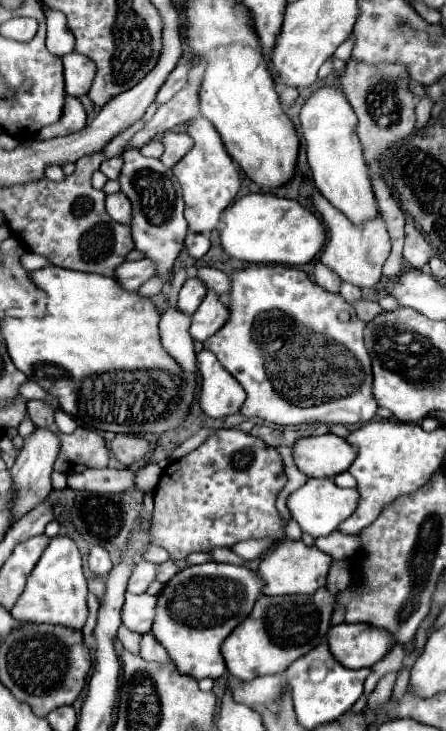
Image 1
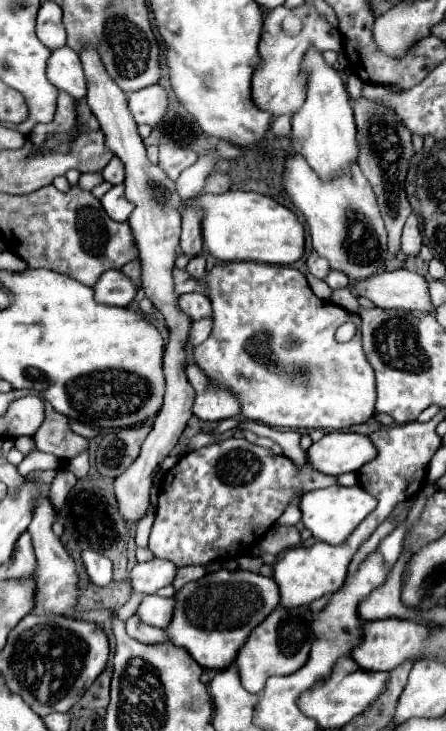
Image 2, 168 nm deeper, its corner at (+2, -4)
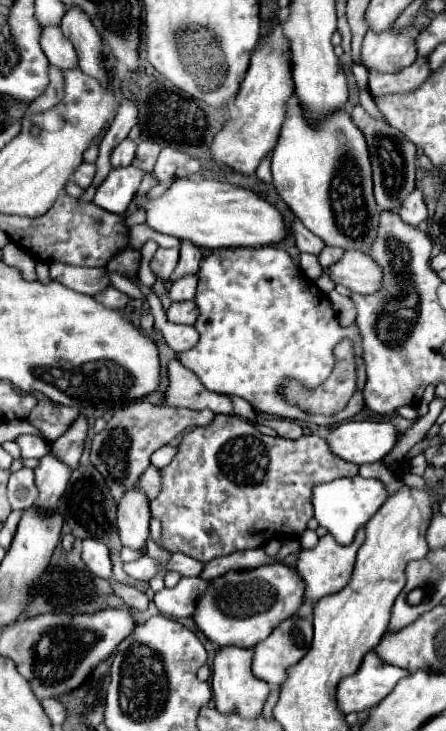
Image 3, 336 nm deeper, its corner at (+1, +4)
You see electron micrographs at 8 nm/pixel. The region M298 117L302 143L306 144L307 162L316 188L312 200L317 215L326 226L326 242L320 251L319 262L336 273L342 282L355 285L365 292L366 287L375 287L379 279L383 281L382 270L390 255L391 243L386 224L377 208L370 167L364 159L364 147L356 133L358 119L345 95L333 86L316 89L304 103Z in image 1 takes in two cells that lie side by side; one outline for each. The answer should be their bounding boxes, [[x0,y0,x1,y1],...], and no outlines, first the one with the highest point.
[[298,86,380,224],[312,190,391,292]]

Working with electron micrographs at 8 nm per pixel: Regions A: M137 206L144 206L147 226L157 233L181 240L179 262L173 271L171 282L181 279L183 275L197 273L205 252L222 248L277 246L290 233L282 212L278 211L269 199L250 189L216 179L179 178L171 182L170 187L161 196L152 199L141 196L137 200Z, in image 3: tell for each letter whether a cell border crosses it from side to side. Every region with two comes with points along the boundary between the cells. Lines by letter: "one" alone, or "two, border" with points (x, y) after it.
A: two, border (181, 240), (189, 240), (205, 251)

